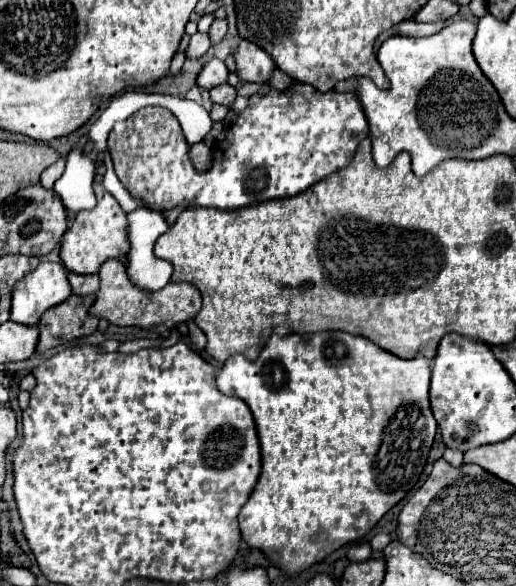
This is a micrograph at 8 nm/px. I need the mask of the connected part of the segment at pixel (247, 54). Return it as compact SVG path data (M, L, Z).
M241 41L233 51L237 61L237 75L242 82L267 83L275 71L275 63L271 55L267 55L261 47L251 41Z

